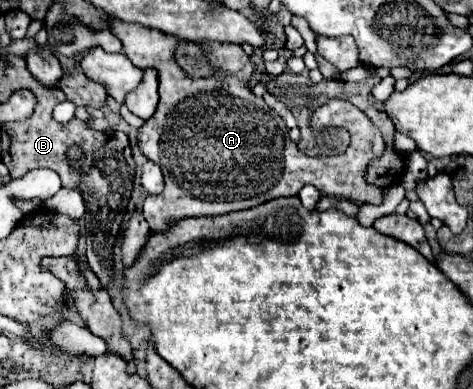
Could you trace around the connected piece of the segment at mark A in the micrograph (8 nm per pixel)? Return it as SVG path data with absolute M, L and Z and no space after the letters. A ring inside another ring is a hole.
M117 18L107 22L107 28L123 42L125 56L139 68L157 68L159 70L159 106L155 114L145 120L139 128L139 148L145 158L159 164L165 176L165 188L157 196L147 196L143 202L143 214L149 222L151 230L163 230L171 220L187 218L187 216L219 216L235 210L253 208L265 204L267 200L279 196L297 196L299 190L307 184L319 188L319 192L335 198L345 198L353 202L369 202L379 204L383 198L383 190L371 186L365 180L365 170L371 158L379 158L385 152L385 140L381 132L371 124L371 120L355 108L351 102L343 100L329 100L315 112L315 126L341 126L347 128L351 134L351 148L345 150L341 156L327 156L315 158L303 154L297 144L289 138L287 126L283 118L265 104L263 98L255 96L249 88L257 66L251 62L251 56L241 50L241 46L231 42L201 42L201 48L209 60L209 64L217 70L207 78L191 78L183 68L179 68L175 60L175 48L181 38L163 34L159 30L143 28L139 24L129 24Z

